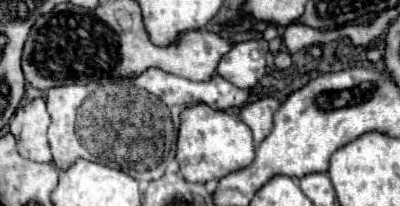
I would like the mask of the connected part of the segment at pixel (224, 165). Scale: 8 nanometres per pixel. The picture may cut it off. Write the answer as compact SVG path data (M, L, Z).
M193 105L181 113L181 127L177 137L177 163L189 183L207 183L221 179L233 171L245 169L253 163L251 129L225 111L215 111L209 105Z

